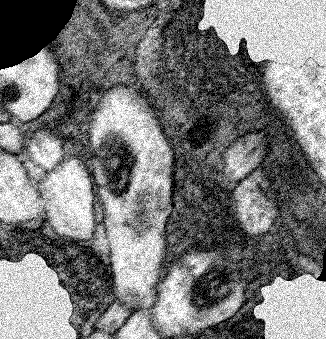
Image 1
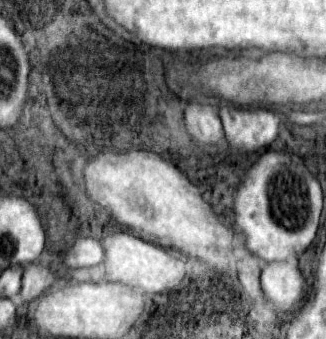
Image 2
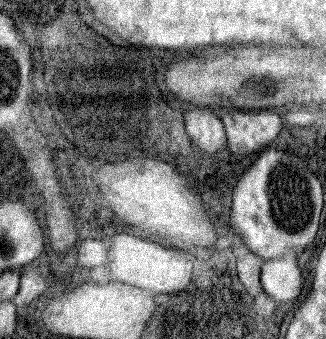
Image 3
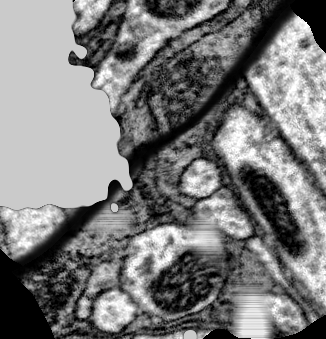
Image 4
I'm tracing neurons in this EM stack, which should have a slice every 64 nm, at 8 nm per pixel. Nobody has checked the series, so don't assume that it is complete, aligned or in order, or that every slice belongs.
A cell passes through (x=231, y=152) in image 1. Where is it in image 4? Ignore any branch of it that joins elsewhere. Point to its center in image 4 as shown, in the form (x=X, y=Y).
(x=201, y=180)

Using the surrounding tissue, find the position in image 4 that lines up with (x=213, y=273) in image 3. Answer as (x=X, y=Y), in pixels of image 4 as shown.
(x=79, y=246)

